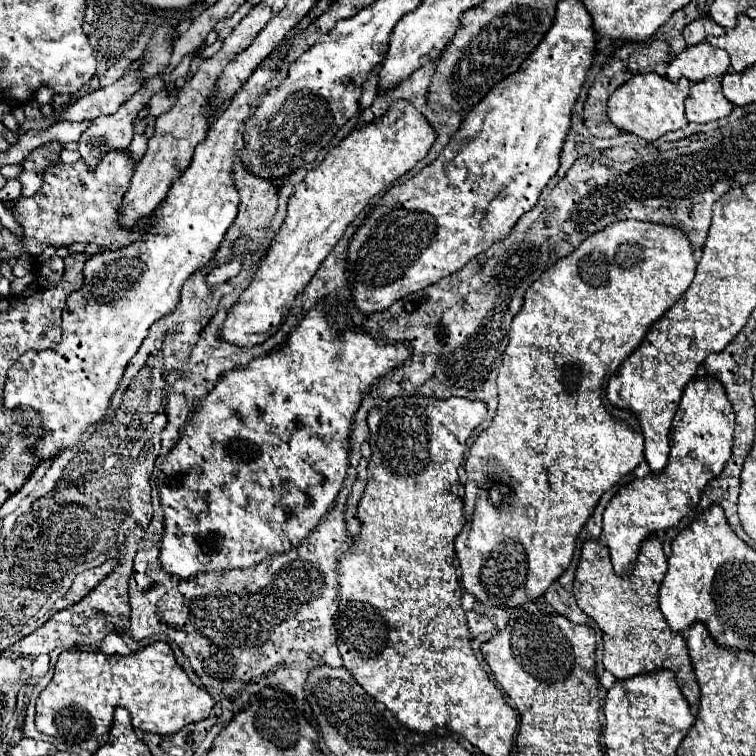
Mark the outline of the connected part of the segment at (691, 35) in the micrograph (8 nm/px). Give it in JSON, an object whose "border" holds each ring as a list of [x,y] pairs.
{"border":[[[699,17],[683,29],[683,39],[687,41],[687,45],[695,45],[695,43],[705,41],[705,37],[709,35],[723,35],[723,33],[725,29],[721,25],[717,25],[709,17]]]}

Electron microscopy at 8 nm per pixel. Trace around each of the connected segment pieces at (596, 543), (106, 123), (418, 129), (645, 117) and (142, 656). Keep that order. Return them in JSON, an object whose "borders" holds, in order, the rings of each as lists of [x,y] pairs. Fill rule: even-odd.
{"borders":[[[[657,535],[647,537],[639,549],[637,563],[631,575],[613,573],[609,549],[599,539],[587,539],[581,547],[573,595],[577,605],[597,623],[603,637],[603,665],[617,679],[627,679],[655,669],[669,669],[675,673],[677,683],[695,709],[699,705],[699,685],[687,653],[685,637],[671,633],[659,609],[659,585],[665,577],[667,557]]],[[[151,77],[143,83],[143,87],[131,97],[127,99],[119,111],[115,115],[109,115],[109,117],[97,117],[95,121],[91,121],[91,125],[87,127],[87,131],[81,135],[79,139],[79,153],[83,155],[83,161],[89,169],[95,169],[95,165],[99,165],[99,157],[103,157],[103,153],[109,153],[111,149],[119,149],[119,151],[125,151],[129,145],[131,145],[131,139],[133,139],[133,121],[135,117],[139,115],[139,111],[149,103],[149,99],[157,93],[165,89],[165,83],[159,79],[159,77]],[[95,139],[101,139],[101,145],[99,147],[91,147],[91,143]]],[[[395,101],[381,119],[353,131],[333,147],[323,163],[305,175],[305,185],[295,185],[287,217],[275,233],[271,247],[261,257],[253,281],[227,311],[221,325],[221,339],[237,347],[255,347],[273,335],[267,331],[275,331],[285,321],[293,299],[307,287],[349,223],[365,209],[369,199],[413,169],[427,155],[433,141],[435,131],[421,113],[409,101]]],[[[657,73],[633,75],[609,97],[607,115],[611,123],[617,125],[621,131],[639,135],[645,141],[655,141],[657,137],[687,125],[683,103],[689,95],[689,87],[691,87],[689,79],[679,79],[679,83],[671,83],[667,77],[661,77]]],[[[157,641],[131,655],[61,653],[51,683],[37,697],[35,723],[41,733],[95,753],[107,741],[115,707],[125,707],[131,713],[133,727],[141,731],[173,735],[189,723],[207,719],[213,705],[213,697],[193,685],[183,667],[177,665],[171,647]]]]}

